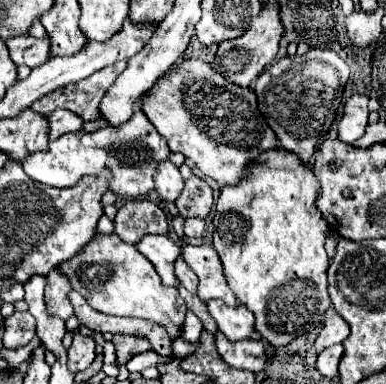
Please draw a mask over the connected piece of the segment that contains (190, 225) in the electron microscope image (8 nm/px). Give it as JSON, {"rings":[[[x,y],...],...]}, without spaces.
{"rings":[[[189,218],[185,220],[185,236],[195,236],[195,238],[201,238],[203,232],[205,232],[205,220],[201,218]]]}

